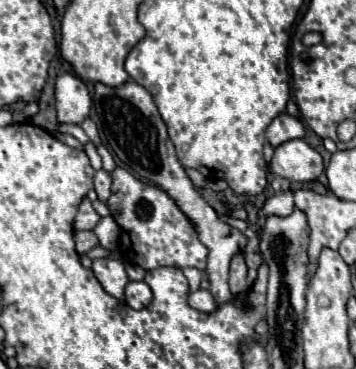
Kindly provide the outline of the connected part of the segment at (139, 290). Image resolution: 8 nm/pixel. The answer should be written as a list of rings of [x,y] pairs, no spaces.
[[[130,281],[126,285],[124,295],[126,295],[128,307],[132,307],[132,309],[142,309],[152,299],[152,291],[150,291],[150,287],[144,281]]]

